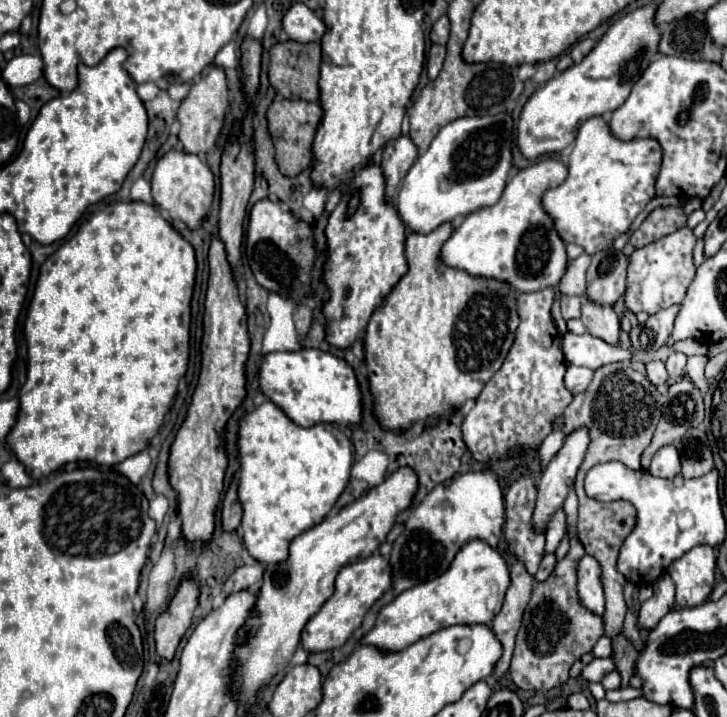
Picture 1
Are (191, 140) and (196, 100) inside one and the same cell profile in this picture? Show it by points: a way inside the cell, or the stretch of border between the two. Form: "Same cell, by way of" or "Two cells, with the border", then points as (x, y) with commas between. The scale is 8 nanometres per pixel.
Same cell, by way of (197, 134)

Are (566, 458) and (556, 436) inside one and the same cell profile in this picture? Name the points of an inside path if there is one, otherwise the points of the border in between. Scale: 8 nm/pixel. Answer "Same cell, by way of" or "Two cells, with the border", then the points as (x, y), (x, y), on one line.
Two cells, with the border (542, 474), (546, 471), (546, 468), (549, 466), (549, 463), (557, 456), (557, 453), (561, 450), (564, 438)

